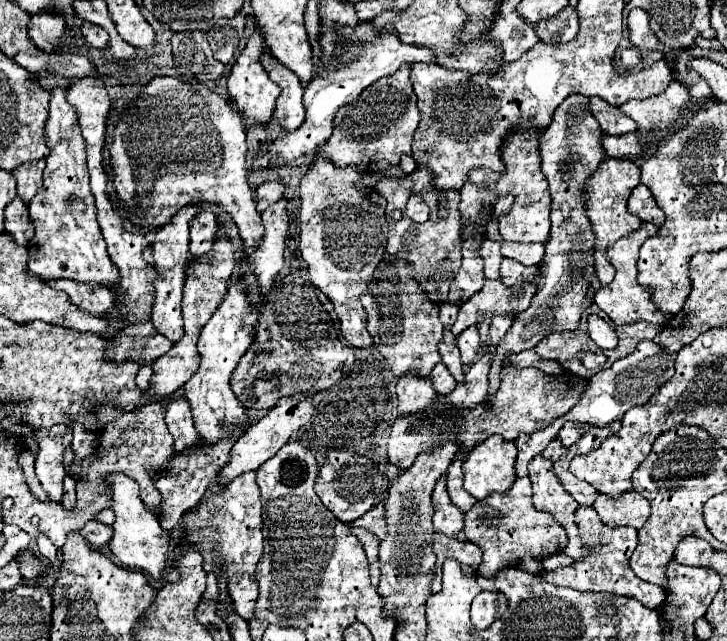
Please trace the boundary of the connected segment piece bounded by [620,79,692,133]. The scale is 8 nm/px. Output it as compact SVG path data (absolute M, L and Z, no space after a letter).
M672 79L672 83L656 97L644 101L626 101L620 105L622 115L628 115L640 131L656 133L656 131L670 131L676 125L684 123L690 111L692 97L688 87Z

